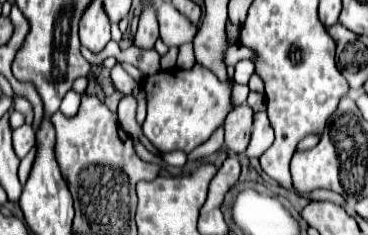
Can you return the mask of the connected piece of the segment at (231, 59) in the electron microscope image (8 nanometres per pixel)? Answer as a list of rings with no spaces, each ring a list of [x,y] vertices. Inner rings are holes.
[[[233,44],[231,48],[225,50],[225,66],[227,66],[227,68],[229,68],[229,66],[235,66],[235,64],[237,64],[239,60],[243,60],[243,58],[253,60],[253,58],[255,58],[253,50],[249,50],[249,48],[241,46],[241,44]]]

